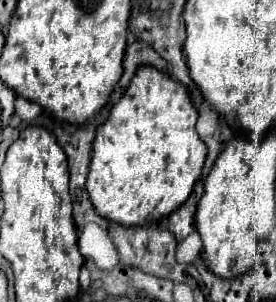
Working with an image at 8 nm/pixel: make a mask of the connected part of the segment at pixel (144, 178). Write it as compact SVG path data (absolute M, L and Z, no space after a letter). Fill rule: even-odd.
M140 66L124 96L110 110L108 120L96 130L86 182L96 214L122 226L144 226L158 222L180 208L192 194L206 158L206 144L194 128L196 120L198 110L194 108L188 90L178 80L154 66Z

